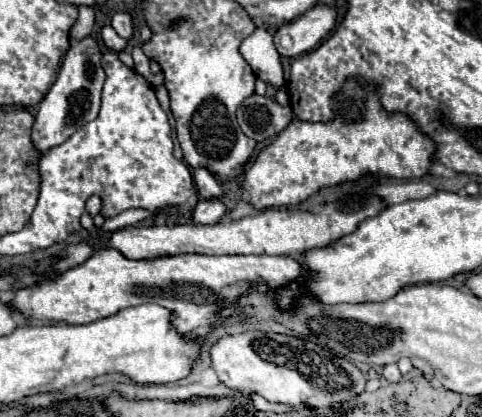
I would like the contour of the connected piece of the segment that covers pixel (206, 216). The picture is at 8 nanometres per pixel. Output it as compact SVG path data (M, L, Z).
M200 199L192 219L200 221L202 225L212 225L212 223L218 223L224 213L226 213L226 207L220 199Z

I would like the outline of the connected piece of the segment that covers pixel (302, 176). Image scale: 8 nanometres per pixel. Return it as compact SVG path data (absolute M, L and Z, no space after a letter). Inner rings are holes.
M370 101L370 117L366 121L346 123L342 117L330 123L292 121L274 143L260 151L246 171L244 189L250 191L250 203L256 209L286 207L298 205L322 187L356 181L364 173L396 179L422 177L428 173L430 163L430 141L406 117L382 117L378 101Z

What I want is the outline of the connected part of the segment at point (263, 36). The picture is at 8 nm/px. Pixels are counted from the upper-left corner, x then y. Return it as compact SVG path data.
M254 29L240 45L240 55L252 67L256 77L272 83L276 89L284 87L284 73L278 51L274 49L272 35L264 29Z

